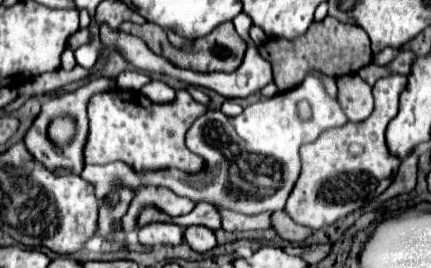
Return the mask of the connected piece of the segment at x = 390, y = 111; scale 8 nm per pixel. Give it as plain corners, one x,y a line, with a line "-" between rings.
405,75
381,77
373,85
375,109
365,121
349,121
345,127
331,127
313,143
305,143
305,147
301,147
301,175
285,203
285,211
291,219
295,219
295,223
309,229
329,227
379,197
391,185
401,159
389,153
385,143
385,127
397,115
399,95
405,83

